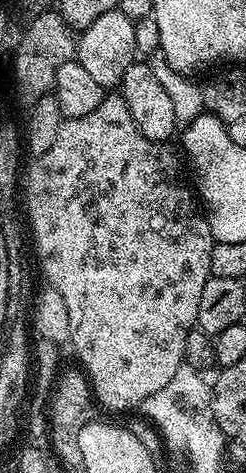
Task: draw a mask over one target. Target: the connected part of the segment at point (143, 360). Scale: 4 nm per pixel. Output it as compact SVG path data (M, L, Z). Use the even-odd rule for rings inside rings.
M122 95L104 96L102 103L93 111L89 111L89 115L66 118L61 130L54 149L39 162L31 175L31 214L39 236L39 246L44 253L37 265L39 269L43 268L43 273L47 276L46 284L61 291L61 299L65 299L65 307L69 307L70 344L75 345L75 353L80 361L78 364L86 373L87 380L91 382L94 400L98 404L100 401L107 409L138 410L143 401L149 399L149 395L157 395L157 391L161 391L161 387L165 387L185 363L185 339L189 331L197 325L197 306L201 304L201 290L211 277L211 252L217 242L211 235L206 216L197 204L196 194L193 189L191 194L190 187L183 182L179 161L170 149L172 146L161 141L145 139L145 135L137 131L137 123L133 123L133 115L129 115L129 107L125 107Z

